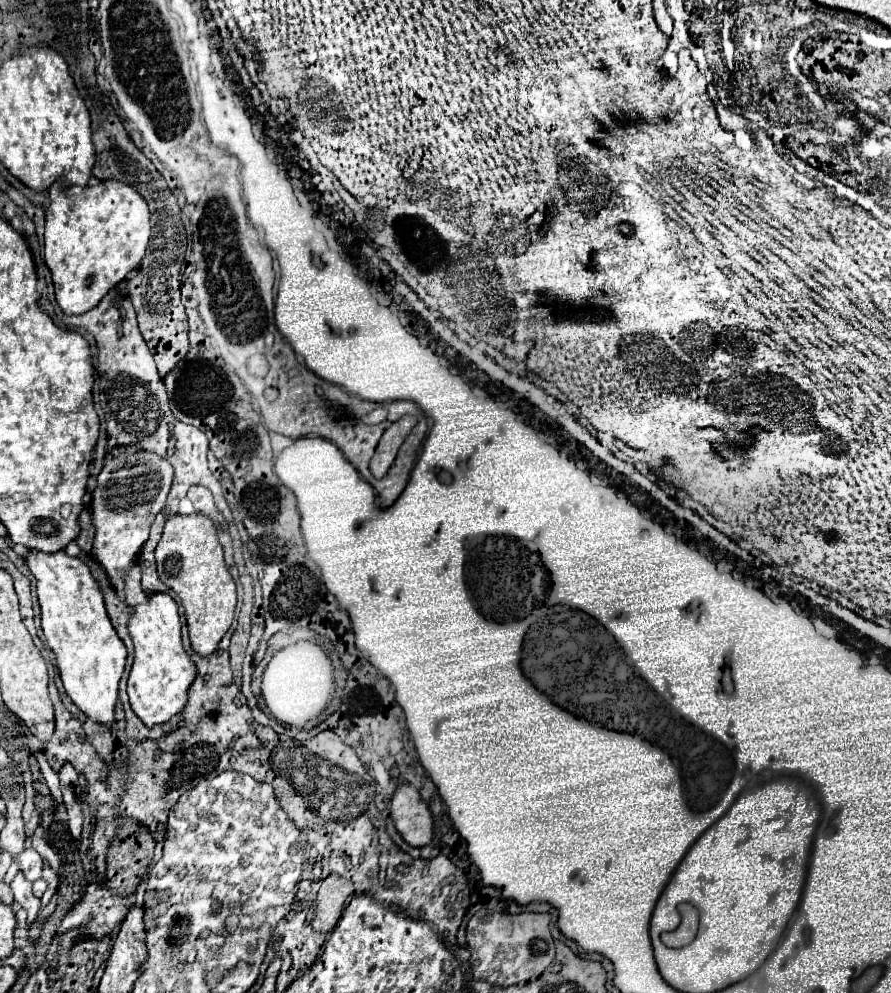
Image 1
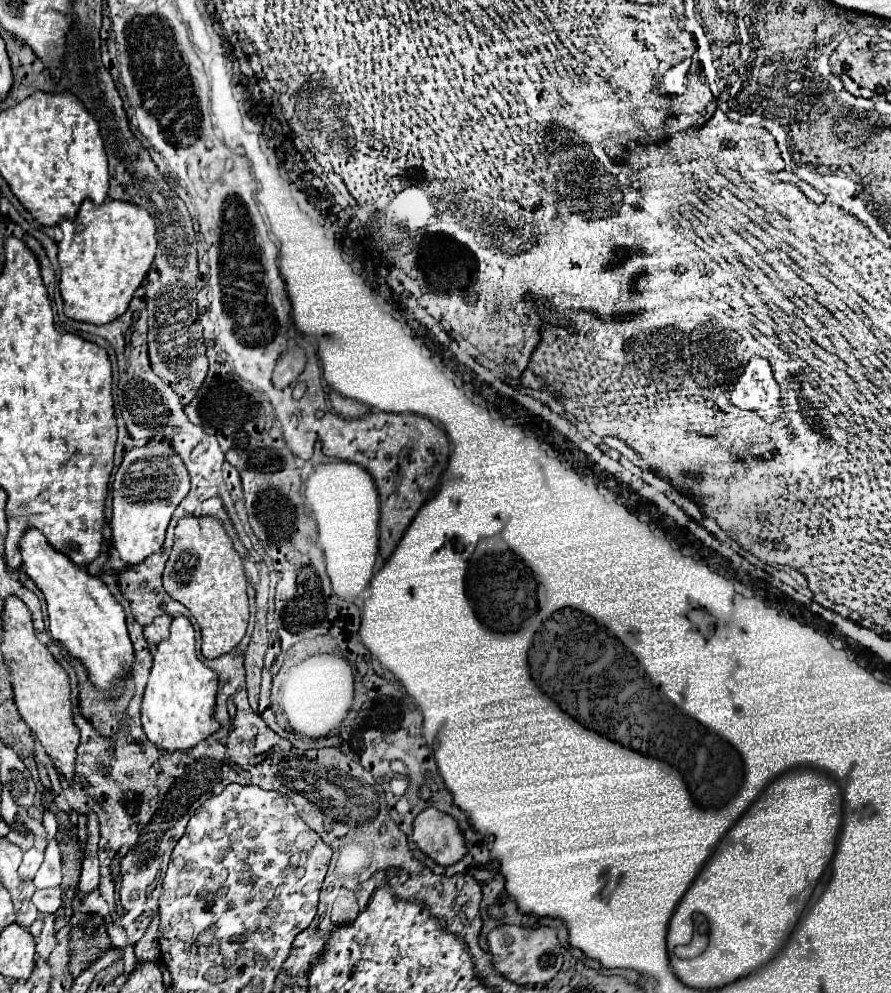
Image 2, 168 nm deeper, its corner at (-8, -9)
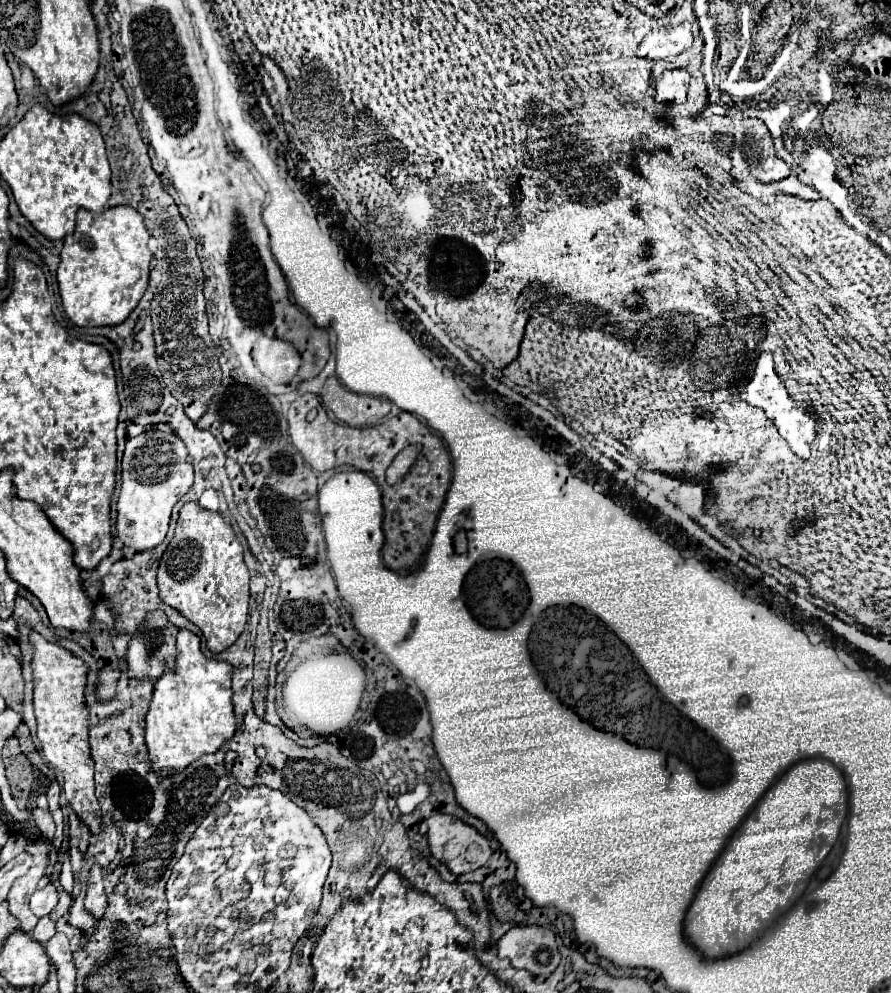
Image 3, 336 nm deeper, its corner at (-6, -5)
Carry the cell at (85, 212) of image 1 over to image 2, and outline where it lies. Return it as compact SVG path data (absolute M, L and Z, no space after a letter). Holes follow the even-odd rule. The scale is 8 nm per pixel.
M90 199L82 203L78 215L74 221L62 219L62 241L58 243L58 263L60 263L60 293L64 299L64 313L66 317L74 321L84 321L92 325L106 325L108 321L114 321L120 317L134 295L134 291L140 287L142 279L146 277L154 253L156 253L156 227L154 219L146 209L126 203L126 201L114 201L106 199L102 205L92 203Z

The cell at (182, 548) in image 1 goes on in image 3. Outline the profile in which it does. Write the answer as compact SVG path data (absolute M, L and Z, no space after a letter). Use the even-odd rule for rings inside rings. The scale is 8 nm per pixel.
M184 503L174 539L158 565L158 589L168 607L188 617L204 633L206 647L212 653L228 649L244 631L250 597L248 583L250 571L232 525L220 513L202 509L198 503Z

